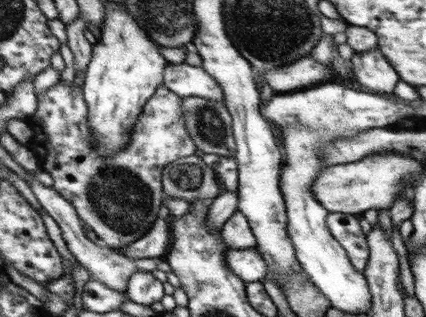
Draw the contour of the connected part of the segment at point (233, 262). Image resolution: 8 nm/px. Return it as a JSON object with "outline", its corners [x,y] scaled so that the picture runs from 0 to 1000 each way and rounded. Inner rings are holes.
{"outline":[[[599,782],[545,785],[526,795],[535,849],[568,886],[608,890],[627,868],[627,830]]]}

